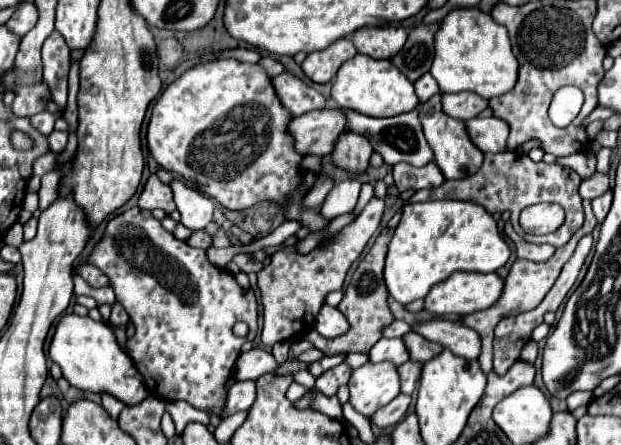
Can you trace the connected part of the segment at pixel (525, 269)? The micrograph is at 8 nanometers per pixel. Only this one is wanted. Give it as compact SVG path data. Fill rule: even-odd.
M583 200L582 205L585 215L584 223L582 227L572 235L572 239L570 239L566 245L562 245L560 249L556 249L556 253L554 253L548 261L542 261L542 263L516 259L516 261L514 261L514 267L510 269L510 273L508 273L508 277L506 277L504 293L500 295L500 299L498 299L490 309L484 309L484 311L478 311L478 313L472 313L472 315L462 317L464 325L468 325L468 327L472 327L476 333L480 333L480 339L482 339L482 345L484 345L484 359L478 359L478 363L480 363L480 367L482 367L484 373L490 373L490 369L492 369L492 339L494 339L494 327L498 325L498 321L504 319L504 317L510 317L510 315L518 315L518 313L536 309L536 307L540 305L540 301L546 297L546 293L552 289L552 285L554 285L554 281L558 279L564 263L566 263L566 261L570 259L570 255L574 253L578 239L580 239L582 235L586 235L586 233L592 233L592 229L596 227L597 220L592 210L591 201Z

